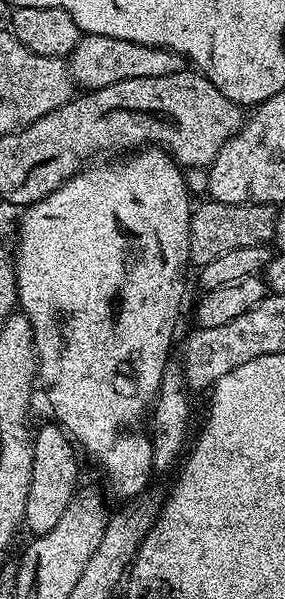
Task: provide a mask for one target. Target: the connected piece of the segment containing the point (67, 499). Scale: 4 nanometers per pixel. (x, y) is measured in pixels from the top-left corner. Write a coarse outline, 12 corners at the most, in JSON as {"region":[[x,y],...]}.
{"region":[[60,425],[36,427],[24,529],[51,532],[77,486]]}

